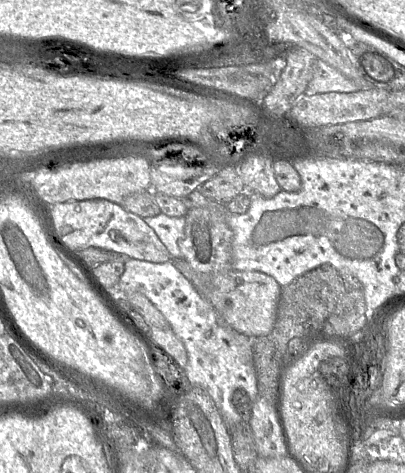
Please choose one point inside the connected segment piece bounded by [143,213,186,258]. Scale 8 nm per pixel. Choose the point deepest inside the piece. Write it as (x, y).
(170, 230)

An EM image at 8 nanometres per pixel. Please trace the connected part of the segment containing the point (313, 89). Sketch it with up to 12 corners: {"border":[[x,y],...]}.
{"border":[[316,58],[305,95],[352,93],[355,82]]}

